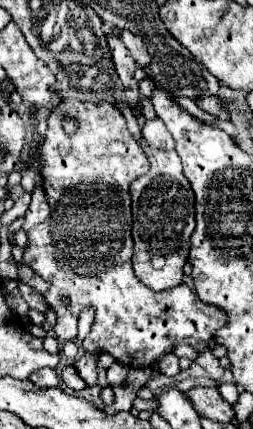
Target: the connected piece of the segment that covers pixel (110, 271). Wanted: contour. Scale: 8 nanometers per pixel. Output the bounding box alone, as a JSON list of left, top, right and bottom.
[24,98,226,368]

